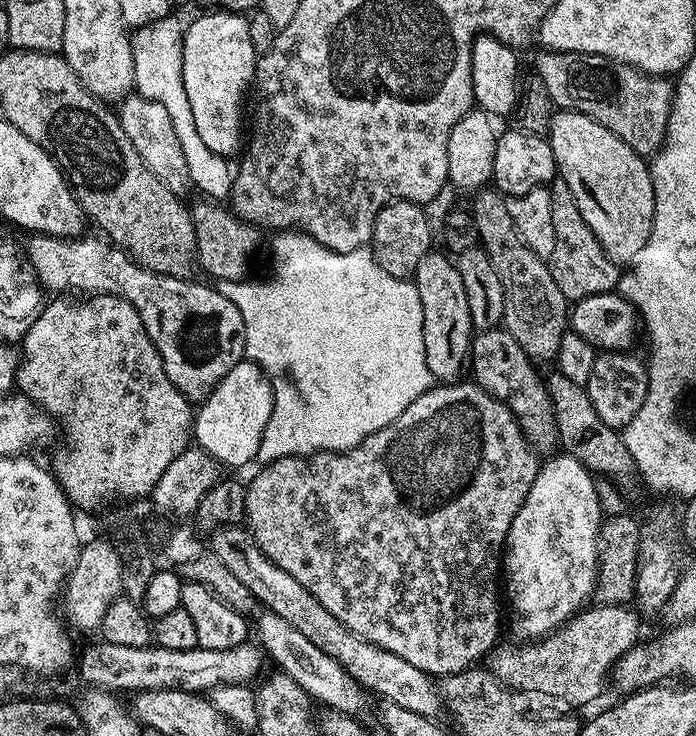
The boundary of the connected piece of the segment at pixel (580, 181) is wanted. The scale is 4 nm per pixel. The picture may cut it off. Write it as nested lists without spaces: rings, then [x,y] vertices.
[[[557,111],[552,118],[550,143],[559,179],[570,186],[586,226],[594,230],[602,250],[616,265],[631,265],[654,226],[654,186],[645,157],[581,112]]]

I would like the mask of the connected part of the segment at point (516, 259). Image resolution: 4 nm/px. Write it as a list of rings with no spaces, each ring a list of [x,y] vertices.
[[[480,190],[475,193],[470,213],[477,227],[479,247],[494,262],[498,278],[504,287],[503,327],[522,346],[522,350],[534,362],[555,361],[558,346],[562,346],[562,334],[570,324],[570,302],[558,290],[547,263],[541,260],[518,234],[510,210],[506,210],[506,199],[499,191]]]

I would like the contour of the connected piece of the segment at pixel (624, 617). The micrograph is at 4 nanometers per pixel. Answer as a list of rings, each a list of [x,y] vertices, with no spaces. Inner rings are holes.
[[[601,604],[588,606],[576,613],[571,620],[561,624],[554,632],[537,639],[535,642],[516,642],[520,644],[504,644],[492,649],[490,653],[490,671],[501,684],[518,692],[537,692],[550,694],[550,698],[558,698],[570,706],[588,704],[600,696],[604,688],[604,679],[609,679],[614,665],[621,656],[625,656],[638,643],[636,635],[640,632],[640,624],[636,621],[637,613],[631,607],[618,604]]]

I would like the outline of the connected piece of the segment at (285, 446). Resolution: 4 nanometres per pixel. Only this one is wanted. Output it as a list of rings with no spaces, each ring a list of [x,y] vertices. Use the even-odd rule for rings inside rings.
[[[284,230],[279,233],[280,236],[272,244],[272,258],[276,262],[276,277],[273,280],[252,280],[253,278],[245,278],[243,280],[225,280],[222,284],[222,291],[226,298],[230,298],[230,302],[234,302],[234,306],[238,306],[238,310],[242,314],[242,322],[246,326],[246,346],[244,347],[247,359],[257,364],[272,383],[272,393],[274,394],[274,402],[272,403],[272,413],[270,414],[270,422],[266,422],[266,430],[262,434],[262,442],[258,446],[258,454],[256,460],[261,465],[271,464],[273,460],[281,460],[287,456],[311,456],[314,452],[345,452],[351,448],[356,448],[370,434],[374,434],[378,430],[382,430],[382,426],[390,426],[390,422],[394,422],[394,418],[398,418],[398,414],[402,414],[402,410],[406,410],[406,406],[410,406],[410,402],[417,400],[423,392],[427,392],[433,387],[434,381],[430,370],[426,366],[426,350],[424,349],[424,322],[423,319],[416,318],[412,320],[412,316],[419,317],[424,311],[422,302],[418,298],[418,290],[415,283],[411,279],[399,280],[390,274],[386,274],[386,270],[382,270],[382,266],[378,266],[378,262],[372,257],[371,251],[367,247],[356,248],[353,252],[342,252],[322,246],[314,237],[306,236],[299,230]]]

